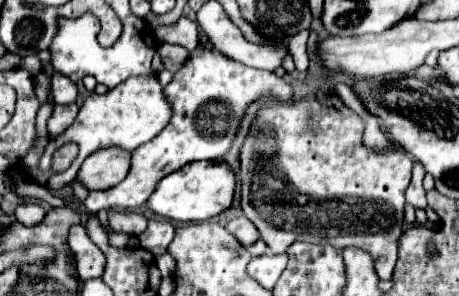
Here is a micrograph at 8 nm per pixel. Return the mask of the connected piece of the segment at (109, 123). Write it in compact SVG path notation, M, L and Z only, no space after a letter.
M139 75L133 79L127 79L123 83L119 83L117 87L109 89L105 95L89 95L83 101L83 107L79 109L79 115L75 117L73 125L57 139L57 141L49 141L43 159L41 159L41 169L49 171L51 169L51 161L53 161L53 153L67 145L67 143L77 143L79 145L79 155L75 157L75 161L71 163L71 167L63 173L55 173L53 177L49 177L49 189L61 189L63 185L69 185L81 163L85 161L87 155L91 155L97 149L103 147L123 147L127 151L137 149L141 143L153 139L157 133L161 133L161 129L165 129L165 125L171 119L171 103L165 99L163 93L163 85L159 83L159 79L155 75Z

